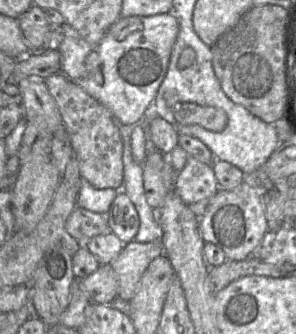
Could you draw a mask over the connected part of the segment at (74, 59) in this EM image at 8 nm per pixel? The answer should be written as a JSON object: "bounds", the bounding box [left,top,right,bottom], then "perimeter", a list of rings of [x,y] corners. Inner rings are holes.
{"bounds":[58,24,94,79],"perimeter":[[[69,24],[61,25],[64,39],[58,51],[61,56],[61,71],[69,79],[79,79],[87,76],[85,60],[94,50],[94,46],[85,41]]]}

